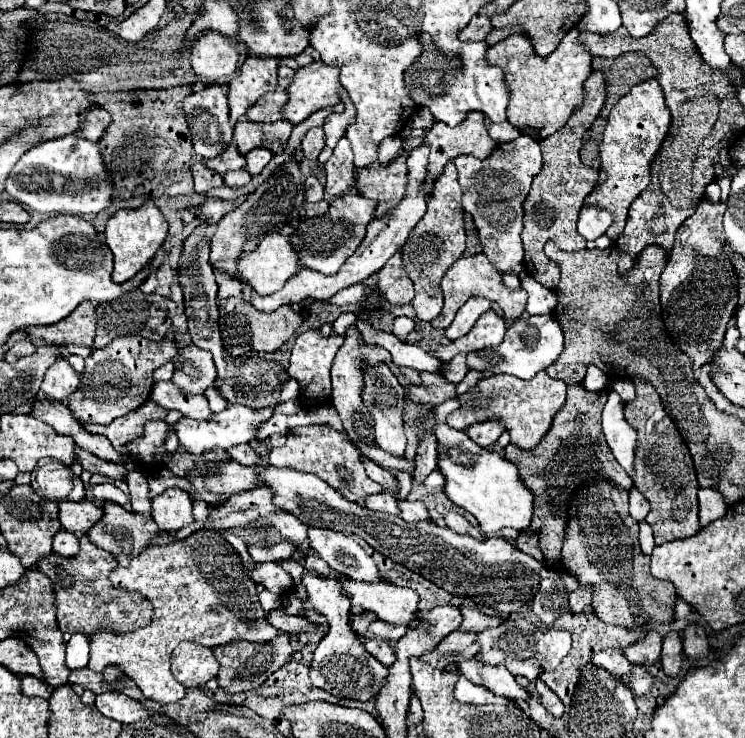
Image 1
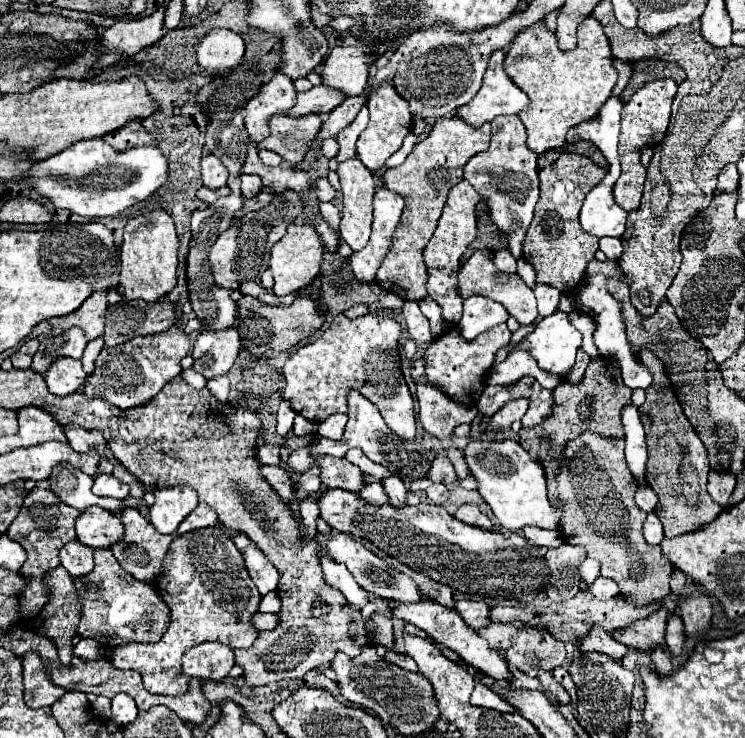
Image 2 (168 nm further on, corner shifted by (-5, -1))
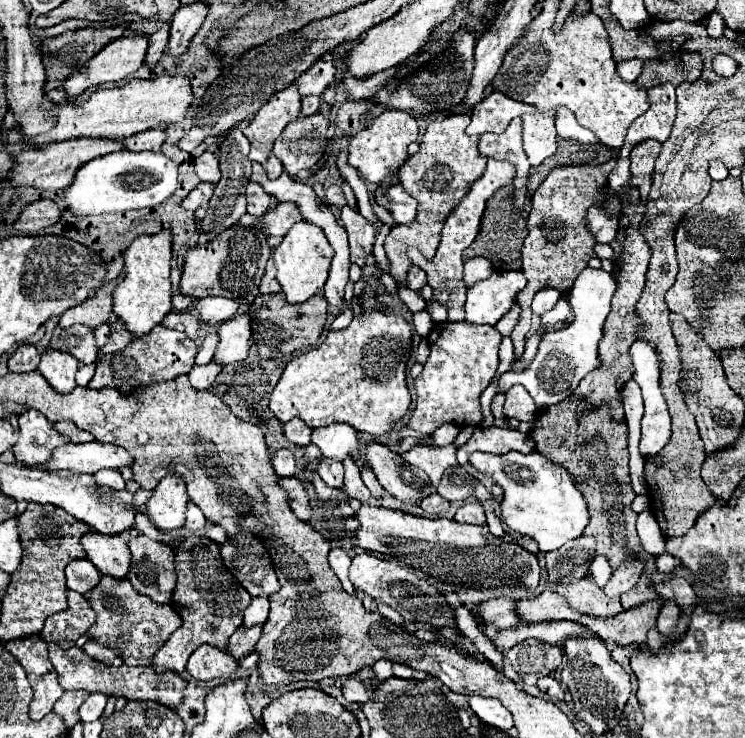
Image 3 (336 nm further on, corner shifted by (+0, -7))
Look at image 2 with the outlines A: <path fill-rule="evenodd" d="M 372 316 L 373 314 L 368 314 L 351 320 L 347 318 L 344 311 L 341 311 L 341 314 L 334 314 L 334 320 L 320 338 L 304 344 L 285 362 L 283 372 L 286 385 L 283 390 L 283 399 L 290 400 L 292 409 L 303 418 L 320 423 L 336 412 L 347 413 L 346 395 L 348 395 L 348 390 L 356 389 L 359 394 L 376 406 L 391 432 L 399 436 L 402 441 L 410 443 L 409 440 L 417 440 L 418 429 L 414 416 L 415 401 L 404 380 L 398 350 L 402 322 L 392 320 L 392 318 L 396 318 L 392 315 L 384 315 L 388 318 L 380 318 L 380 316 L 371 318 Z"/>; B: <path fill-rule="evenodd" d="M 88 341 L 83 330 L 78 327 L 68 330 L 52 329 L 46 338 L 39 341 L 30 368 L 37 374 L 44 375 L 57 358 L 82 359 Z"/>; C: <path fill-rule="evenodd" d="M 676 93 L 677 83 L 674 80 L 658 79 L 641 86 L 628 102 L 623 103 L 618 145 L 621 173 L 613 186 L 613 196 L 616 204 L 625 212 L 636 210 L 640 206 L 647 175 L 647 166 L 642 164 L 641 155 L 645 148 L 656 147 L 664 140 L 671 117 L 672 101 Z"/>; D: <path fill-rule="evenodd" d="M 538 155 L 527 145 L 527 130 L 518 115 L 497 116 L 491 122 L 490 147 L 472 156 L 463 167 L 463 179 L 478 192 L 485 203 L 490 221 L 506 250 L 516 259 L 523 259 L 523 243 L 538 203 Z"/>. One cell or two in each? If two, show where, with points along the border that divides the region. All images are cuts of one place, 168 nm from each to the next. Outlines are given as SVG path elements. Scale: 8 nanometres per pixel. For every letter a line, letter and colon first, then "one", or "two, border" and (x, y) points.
A: one
B: one
C: one
D: one

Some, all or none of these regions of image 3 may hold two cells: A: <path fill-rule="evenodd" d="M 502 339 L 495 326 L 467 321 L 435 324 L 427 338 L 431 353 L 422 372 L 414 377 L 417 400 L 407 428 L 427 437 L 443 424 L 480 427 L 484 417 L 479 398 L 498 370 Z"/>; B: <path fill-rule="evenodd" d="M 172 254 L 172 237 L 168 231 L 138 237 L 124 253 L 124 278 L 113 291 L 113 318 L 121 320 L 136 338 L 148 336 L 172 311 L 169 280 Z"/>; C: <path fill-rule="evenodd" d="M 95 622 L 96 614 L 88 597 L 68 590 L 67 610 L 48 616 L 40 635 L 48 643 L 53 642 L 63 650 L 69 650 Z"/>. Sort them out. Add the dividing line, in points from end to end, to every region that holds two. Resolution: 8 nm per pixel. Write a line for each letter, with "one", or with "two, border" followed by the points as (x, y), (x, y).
A: one
B: one
C: one

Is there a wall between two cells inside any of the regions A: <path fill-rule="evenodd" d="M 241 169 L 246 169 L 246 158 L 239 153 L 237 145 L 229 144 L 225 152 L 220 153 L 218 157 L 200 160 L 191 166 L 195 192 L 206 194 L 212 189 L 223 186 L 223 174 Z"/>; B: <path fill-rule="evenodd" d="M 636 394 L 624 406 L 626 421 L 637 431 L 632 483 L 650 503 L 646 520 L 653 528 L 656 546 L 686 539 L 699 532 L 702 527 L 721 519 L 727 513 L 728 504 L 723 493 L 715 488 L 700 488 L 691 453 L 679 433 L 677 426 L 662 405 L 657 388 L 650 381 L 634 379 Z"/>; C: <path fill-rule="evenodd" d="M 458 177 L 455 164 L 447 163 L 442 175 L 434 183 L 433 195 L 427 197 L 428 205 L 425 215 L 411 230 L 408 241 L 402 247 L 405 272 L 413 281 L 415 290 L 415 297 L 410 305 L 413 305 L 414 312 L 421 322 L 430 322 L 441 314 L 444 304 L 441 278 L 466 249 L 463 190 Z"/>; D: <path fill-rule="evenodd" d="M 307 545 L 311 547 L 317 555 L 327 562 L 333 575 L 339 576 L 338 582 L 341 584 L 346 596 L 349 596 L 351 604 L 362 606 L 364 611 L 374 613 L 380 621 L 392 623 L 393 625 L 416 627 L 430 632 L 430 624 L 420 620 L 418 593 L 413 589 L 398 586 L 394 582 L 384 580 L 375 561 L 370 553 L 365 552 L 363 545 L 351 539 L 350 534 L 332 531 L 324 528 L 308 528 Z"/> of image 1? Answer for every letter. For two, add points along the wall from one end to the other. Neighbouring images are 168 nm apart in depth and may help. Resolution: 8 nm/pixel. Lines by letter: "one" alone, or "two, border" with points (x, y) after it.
A: two, border (205, 160), (204, 162), (210, 168), (222, 176)
B: two, border (700, 488), (697, 491), (697, 501), (698, 517), (702, 526)
C: one
D: two, border (339, 576), (368, 582), (383, 580)

